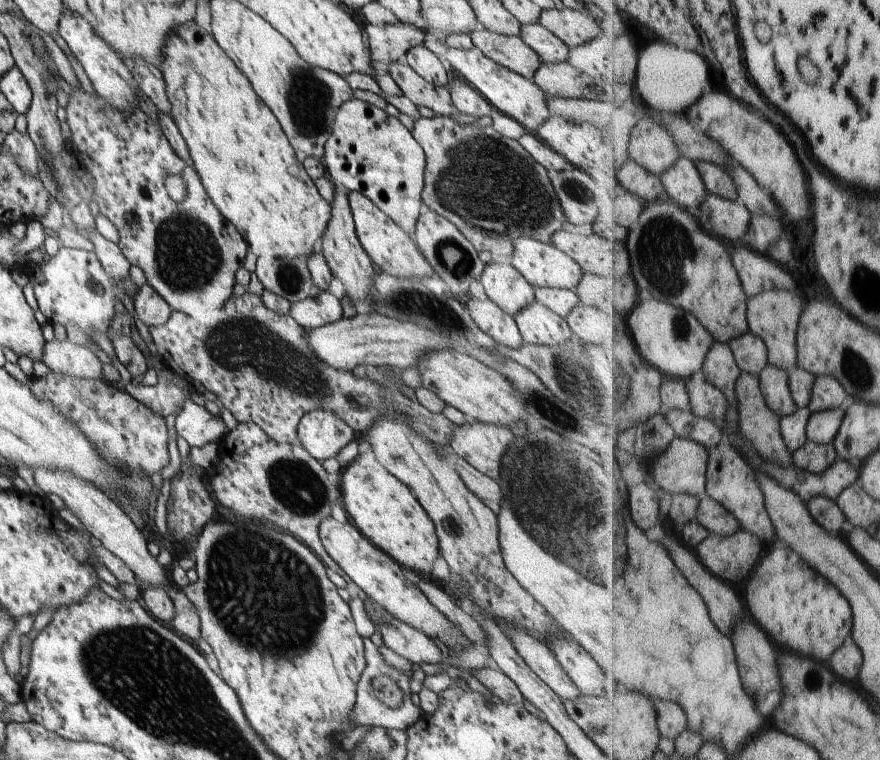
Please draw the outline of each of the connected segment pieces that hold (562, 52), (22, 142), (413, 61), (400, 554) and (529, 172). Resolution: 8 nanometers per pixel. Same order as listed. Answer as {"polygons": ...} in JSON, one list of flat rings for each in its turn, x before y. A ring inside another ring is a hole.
{"polygons":[[[530,23,521,26,520,34,521,39,540,57,542,63,546,64,560,64,567,60,569,55,569,47,560,40,556,35,553,35,547,28,544,28,542,24]],[[15,128,7,132,4,144,17,158,17,163,27,175,39,177,38,154,34,142,26,132,20,132]],[[419,44,412,47,403,60,429,83,444,86,447,84,447,72,438,57,427,46]],[[373,455,358,457,346,466,342,466,340,475,342,476,339,487,341,500,346,506,345,511,350,518,350,522,407,572,413,572,414,574,431,572,432,564,434,564,439,552,439,538,432,519,417,499,412,496,408,486,374,460]],[[434,115,431,118,419,117,415,121,414,127,411,131,413,137,420,143,420,146,425,152,425,183,421,192,422,204,431,208,438,215,448,219,452,224,455,224,462,234,473,244,476,250,488,250,493,256,498,254,498,246,502,246,504,242,504,216,506,216,506,254,513,254,513,242,520,237,534,237,543,243,552,244,551,238,556,231,562,231,565,219,564,209,561,207,560,199,554,190,551,178,549,177,547,168,544,168,540,163,537,163,524,147,516,140,509,139,500,135,492,125,480,127,476,123,459,123,452,117,445,117,442,115]]]}

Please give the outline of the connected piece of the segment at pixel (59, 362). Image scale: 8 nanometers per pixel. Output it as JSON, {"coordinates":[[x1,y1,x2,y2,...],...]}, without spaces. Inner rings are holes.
{"coordinates":[[68,338,45,342,41,361,50,371,78,378,95,379,102,376,102,363,86,344,76,345]]}

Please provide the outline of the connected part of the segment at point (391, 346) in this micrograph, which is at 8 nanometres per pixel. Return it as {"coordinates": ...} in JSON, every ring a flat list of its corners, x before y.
{"coordinates":[[376,312,357,314,351,318,342,317,336,322,309,329,307,343,318,359,342,371,352,371,359,364,366,364,374,369,386,364,400,371,409,366,417,366,420,355,450,346,450,340,441,332,431,331,416,323,402,322]]}

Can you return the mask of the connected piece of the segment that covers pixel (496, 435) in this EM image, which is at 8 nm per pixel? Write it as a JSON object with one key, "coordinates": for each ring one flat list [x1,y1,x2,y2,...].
{"coordinates":[[470,420,455,425,449,444,477,471,498,482,503,454,513,442,512,431,504,425]]}

